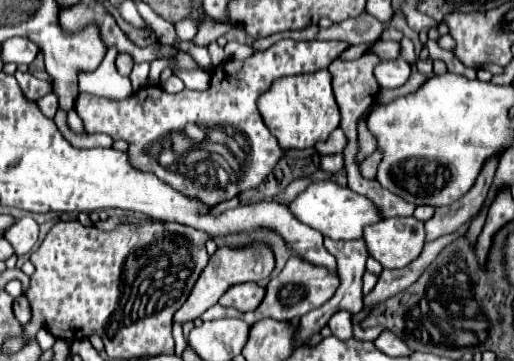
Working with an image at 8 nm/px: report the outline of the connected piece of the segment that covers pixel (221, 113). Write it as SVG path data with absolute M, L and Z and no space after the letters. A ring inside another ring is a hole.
M284 39L284 41L278 41L274 47L270 47L270 49L266 49L266 51L256 51L250 59L246 59L246 61L234 61L234 59L228 59L226 63L222 63L220 67L216 67L214 71L212 71L212 79L210 79L210 87L208 87L208 91L190 91L190 89L184 89L184 91L180 91L180 93L166 93L166 91L162 91L160 87L144 87L144 89L140 89L140 91L136 91L134 95L130 95L128 99L124 99L124 101L112 101L112 99L104 99L104 97L96 97L96 95L88 95L88 93L82 93L82 95L78 95L78 99L76 99L76 111L78 111L78 115L82 117L82 121L84 121L84 127L86 127L86 133L108 133L112 139L126 139L128 143L130 143L130 147L128 147L128 155L130 155L130 161L132 161L132 165L134 167L138 167L138 169L142 169L142 171L152 171L154 175L158 175L162 181L166 181L166 183L170 183L174 189L178 189L178 191L182 191L184 195L188 195L188 197L196 197L196 199L200 199L200 201L204 201L206 205L218 205L220 201L226 201L226 199L232 199L234 195L240 195L242 191L246 191L246 189L250 189L250 187L256 187L272 169L274 169L274 165L278 163L278 159L282 157L282 149L280 149L280 145L276 143L276 137L272 137L272 133L268 131L268 127L264 125L264 119L260 119L260 111L258 111L258 107L256 107L256 99L264 93L264 91L268 91L270 87L272 87L272 83L276 81L276 79L280 79L280 77L286 77L286 75L298 75L298 73L314 73L314 71L320 71L320 69L326 69L330 63L332 63L332 59L336 59L344 49L346 49L348 45L346 43L342 43L342 41L292 41L292 39ZM190 125L196 125L196 127L208 127L208 125L218 125L218 127L208 127L208 133L204 135L204 137L186 137L186 133L188 133L188 129L190 129ZM152 147L154 147L154 153L158 155L158 159L156 157L152 157L150 153L152 153ZM186 165L188 165L188 171L192 173L192 169L198 173L198 175L188 175L188 173L182 173L184 169L186 169Z

